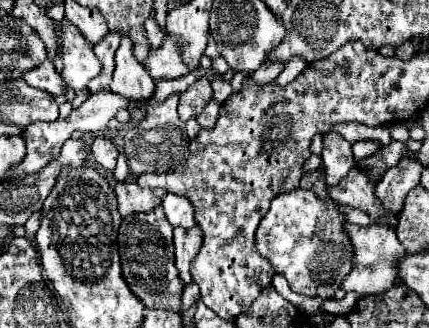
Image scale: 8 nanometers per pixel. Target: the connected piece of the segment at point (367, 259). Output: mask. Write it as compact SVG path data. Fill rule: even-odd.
M346 223L346 231L354 245L354 269L344 279L342 289L354 291L358 295L378 295L390 289L398 275L398 257L406 255L406 249L402 249L402 243L396 239L394 229L388 225L358 227L358 225Z

